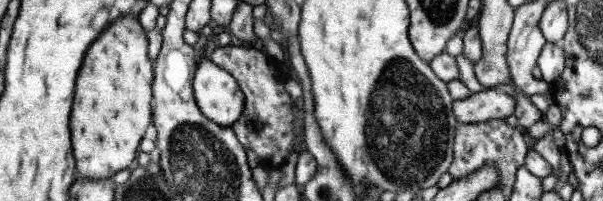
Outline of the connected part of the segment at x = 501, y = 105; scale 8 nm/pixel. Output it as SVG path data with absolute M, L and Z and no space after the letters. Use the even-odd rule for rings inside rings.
M494 89L473 93L471 98L454 99L451 108L461 123L481 123L501 120L514 115L516 100L507 93L497 93Z

